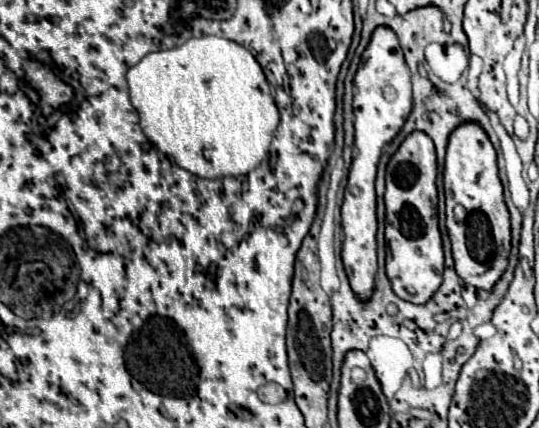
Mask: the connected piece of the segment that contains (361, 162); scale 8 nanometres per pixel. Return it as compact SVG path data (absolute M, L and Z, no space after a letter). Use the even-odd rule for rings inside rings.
M376 27L368 47L360 57L360 65L354 77L354 159L348 173L348 185L342 203L342 261L350 279L350 285L358 295L370 295L376 275L376 165L384 145L388 145L412 111L412 85L410 69L404 61L396 33L390 27Z

